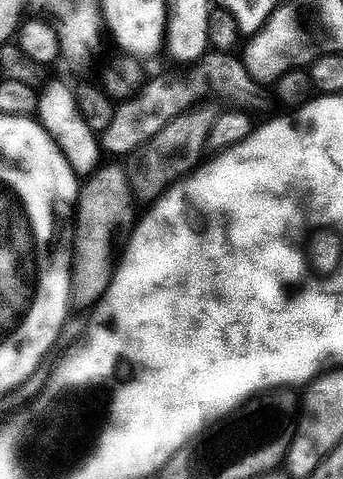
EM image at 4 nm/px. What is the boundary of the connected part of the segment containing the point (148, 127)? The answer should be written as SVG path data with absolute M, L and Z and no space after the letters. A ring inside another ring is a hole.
M208 52L196 65L193 65L190 72L170 80L151 79L143 87L141 93L130 99L121 101L116 107L112 122L100 136L100 145L107 154L124 156L133 155L147 147L154 141L164 128L175 122L181 115L191 113L202 98L210 92L216 91L226 94L227 98L240 105L243 111L251 112L264 104L260 91L260 84L253 78L243 65L241 57L231 54L219 54Z

